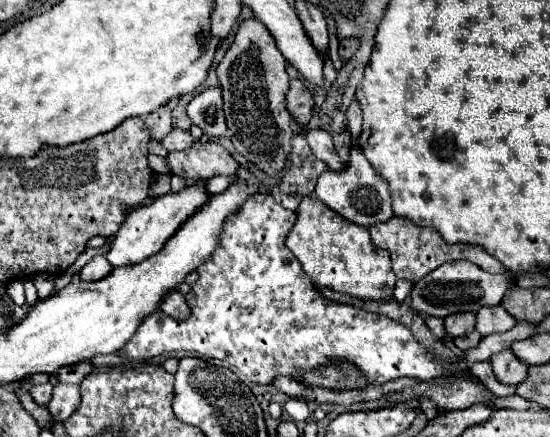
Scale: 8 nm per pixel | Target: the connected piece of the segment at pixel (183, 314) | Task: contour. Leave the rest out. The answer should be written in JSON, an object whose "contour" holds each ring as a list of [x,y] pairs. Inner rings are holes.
{"contour":[[[173,290],[171,294],[167,294],[159,306],[159,310],[163,310],[167,316],[175,318],[175,320],[185,320],[189,316],[189,306],[183,298],[183,294],[179,290]]]}

